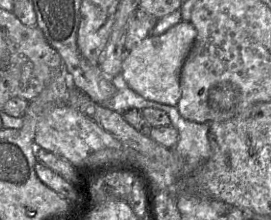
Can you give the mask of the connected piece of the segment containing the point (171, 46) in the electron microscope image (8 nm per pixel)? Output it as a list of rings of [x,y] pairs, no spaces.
[[[180,21],[161,35],[149,35],[132,50],[126,51],[122,62],[122,76],[127,87],[143,98],[176,106],[180,97],[180,73],[197,31],[191,22]]]

